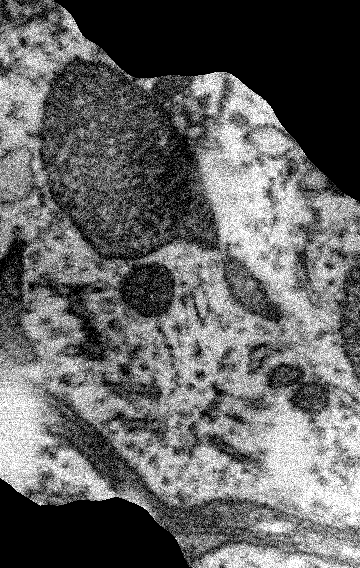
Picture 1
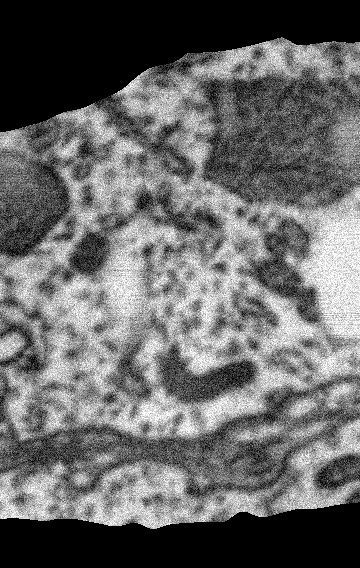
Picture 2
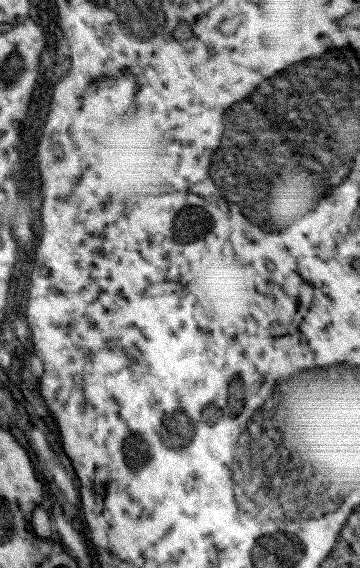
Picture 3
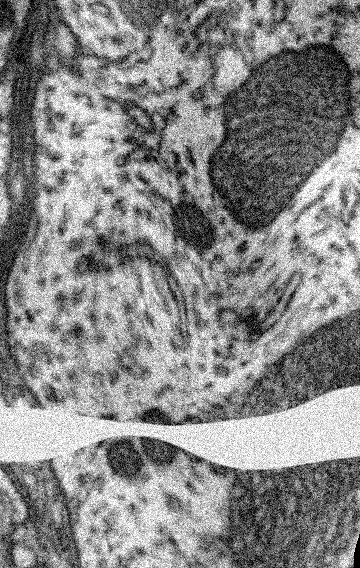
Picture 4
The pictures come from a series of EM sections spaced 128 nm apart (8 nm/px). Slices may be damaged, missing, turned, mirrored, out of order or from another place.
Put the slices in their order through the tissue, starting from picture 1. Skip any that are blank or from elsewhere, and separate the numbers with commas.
1, 3, 4, 2

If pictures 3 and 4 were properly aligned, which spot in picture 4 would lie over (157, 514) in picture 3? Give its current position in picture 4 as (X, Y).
(136, 520)

